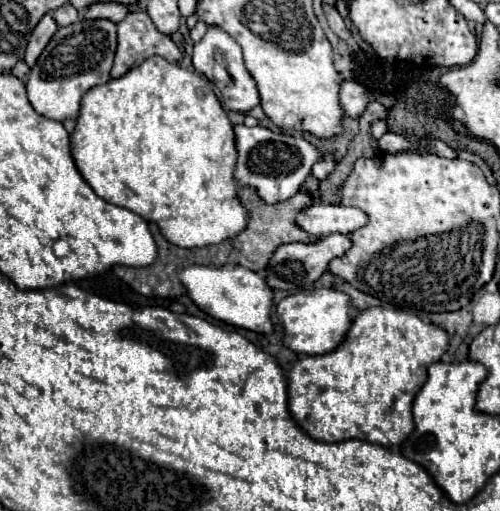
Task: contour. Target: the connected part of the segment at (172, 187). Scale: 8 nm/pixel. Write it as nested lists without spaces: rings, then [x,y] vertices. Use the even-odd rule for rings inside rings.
[[[153,55],[153,57],[145,59],[141,65],[137,65],[131,71],[127,71],[123,77],[109,79],[107,83],[97,85],[97,87],[89,89],[83,95],[81,111],[79,111],[79,117],[77,117],[77,125],[75,125],[75,131],[71,133],[71,155],[73,155],[75,165],[77,165],[79,173],[83,175],[83,179],[91,185],[91,189],[101,199],[105,199],[107,203],[125,207],[125,209],[141,215],[145,221],[157,223],[159,231],[163,233],[163,237],[173,245],[179,245],[179,247],[217,245],[217,243],[221,243],[225,239],[235,237],[247,225],[247,211],[237,199],[237,183],[233,181],[233,167],[235,167],[235,159],[237,159],[235,135],[233,135],[233,127],[231,127],[231,123],[227,119],[227,113],[223,111],[217,95],[213,93],[211,81],[207,77],[201,77],[195,71],[187,71],[187,69],[179,67],[177,63],[167,63],[159,55]]]

